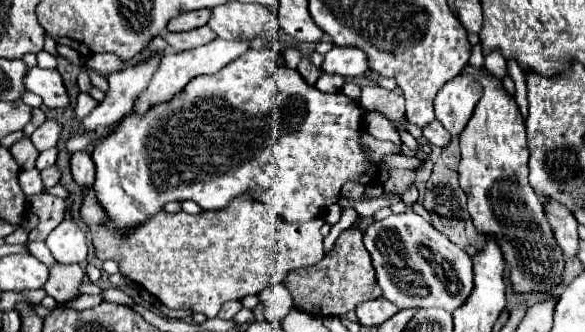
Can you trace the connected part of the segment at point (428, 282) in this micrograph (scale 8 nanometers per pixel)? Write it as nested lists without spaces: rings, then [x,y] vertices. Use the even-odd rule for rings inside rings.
[[[415,212],[393,214],[379,222],[373,222],[365,230],[365,248],[371,254],[373,268],[377,272],[377,284],[383,290],[383,298],[393,302],[399,310],[403,308],[443,308],[453,312],[473,290],[473,268],[471,258],[463,248],[457,248],[445,234],[435,230],[423,216]]]

